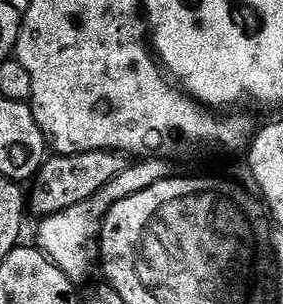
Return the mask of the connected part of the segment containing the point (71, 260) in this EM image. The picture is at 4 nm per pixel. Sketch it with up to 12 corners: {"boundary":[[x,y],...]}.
{"boundary":[[139,159],[93,199],[38,222],[38,248],[69,280],[100,264],[99,236],[121,199],[172,176]]}

